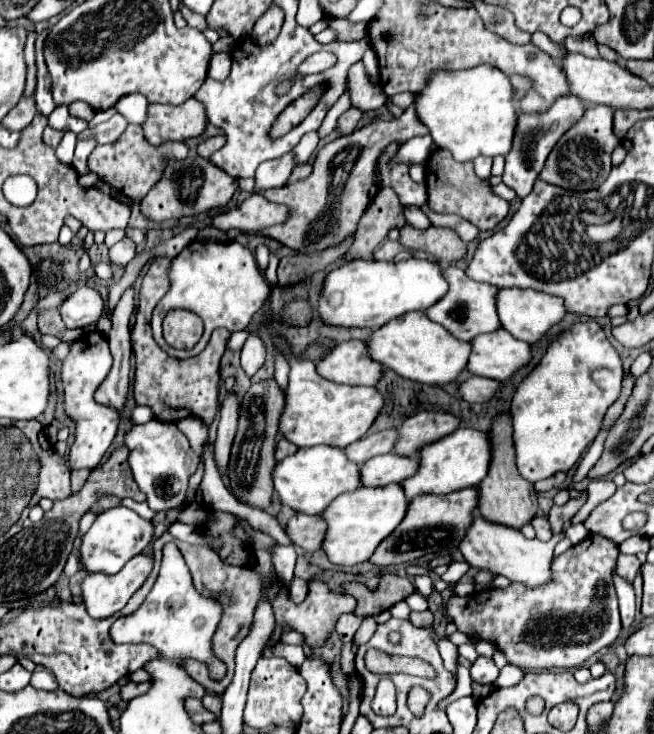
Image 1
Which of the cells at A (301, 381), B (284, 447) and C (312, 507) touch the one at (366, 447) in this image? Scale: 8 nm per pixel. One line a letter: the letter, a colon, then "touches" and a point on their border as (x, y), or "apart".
A: touches (356, 440)
B: apart
C: touches (349, 459)

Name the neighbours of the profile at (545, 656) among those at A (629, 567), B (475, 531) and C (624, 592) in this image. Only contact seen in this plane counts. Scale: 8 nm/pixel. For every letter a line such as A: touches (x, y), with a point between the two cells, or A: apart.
A: touches (616, 562)
B: touches (541, 585)
C: touches (617, 599)

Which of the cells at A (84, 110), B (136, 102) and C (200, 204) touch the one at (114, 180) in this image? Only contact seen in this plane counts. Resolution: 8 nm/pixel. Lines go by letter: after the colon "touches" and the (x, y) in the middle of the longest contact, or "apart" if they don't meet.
A: apart
B: touches (135, 123)
C: touches (161, 173)

